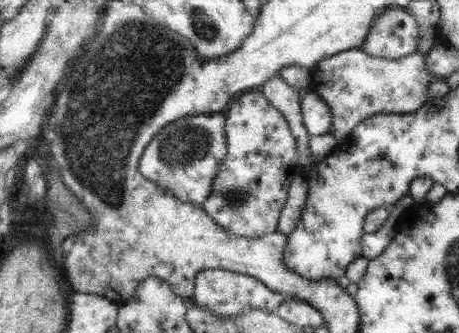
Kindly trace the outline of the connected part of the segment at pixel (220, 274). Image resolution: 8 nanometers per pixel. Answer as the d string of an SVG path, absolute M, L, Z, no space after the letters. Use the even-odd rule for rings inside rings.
M213 268L200 271L196 275L194 298L191 303L203 306L217 316L237 316L249 308L261 308L267 312L275 311L276 307L285 299L287 299L285 296L269 289L259 279L255 279L251 275Z

